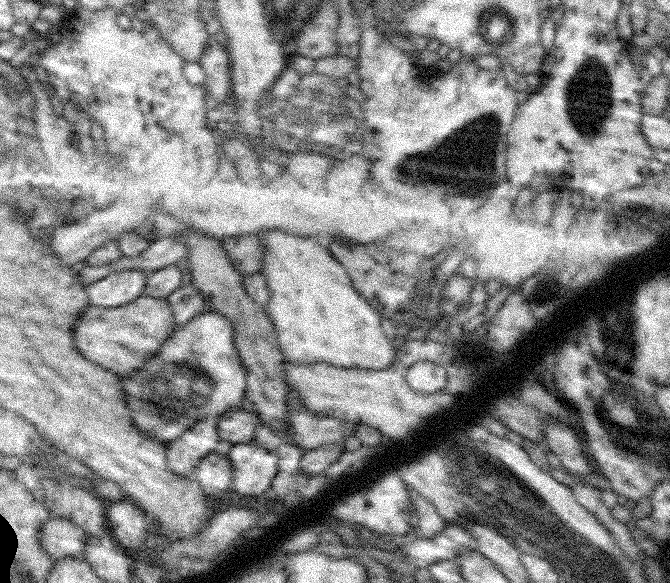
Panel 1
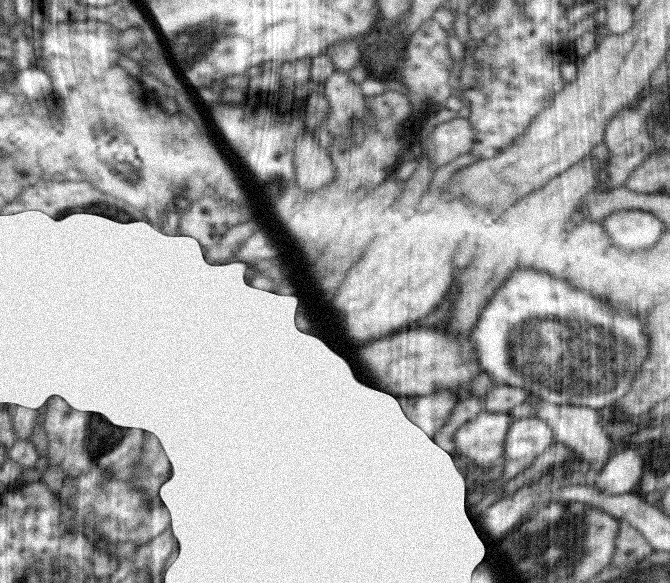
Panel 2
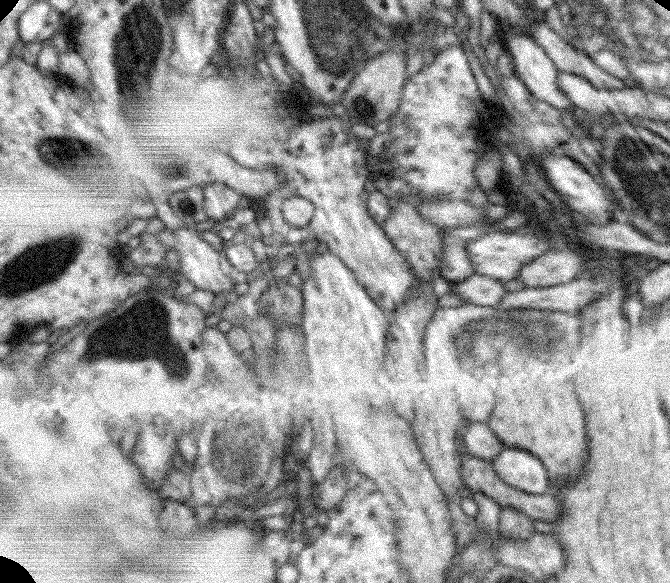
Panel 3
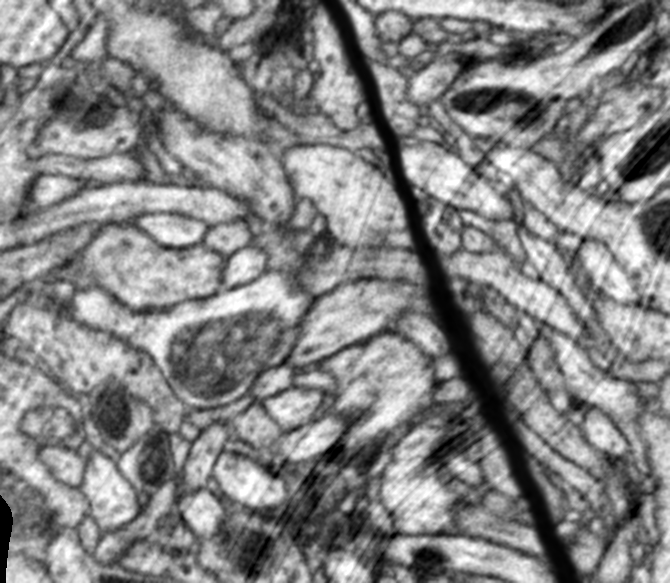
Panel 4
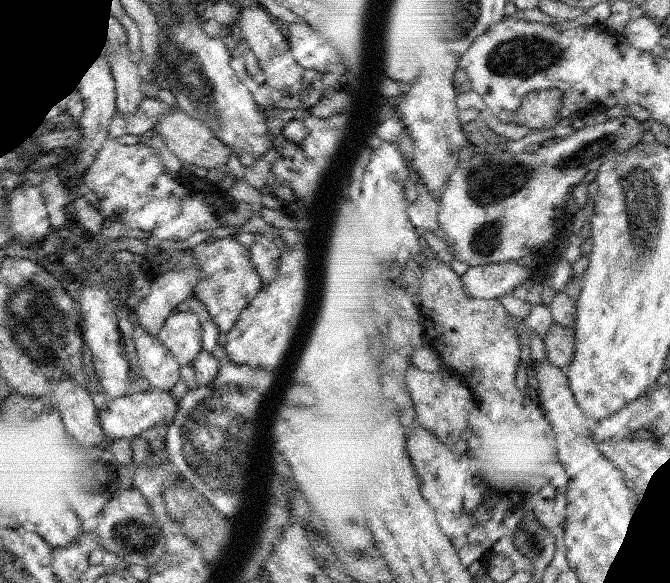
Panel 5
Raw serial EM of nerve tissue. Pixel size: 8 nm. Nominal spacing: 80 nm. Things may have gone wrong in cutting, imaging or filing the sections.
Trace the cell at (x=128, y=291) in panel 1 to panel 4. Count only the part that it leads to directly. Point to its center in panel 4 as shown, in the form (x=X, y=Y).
(x=172, y=230)

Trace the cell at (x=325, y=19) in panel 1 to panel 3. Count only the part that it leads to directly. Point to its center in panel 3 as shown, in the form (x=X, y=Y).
(x=175, y=518)

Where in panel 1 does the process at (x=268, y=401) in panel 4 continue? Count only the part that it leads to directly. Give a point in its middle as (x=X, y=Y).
(x=254, y=467)

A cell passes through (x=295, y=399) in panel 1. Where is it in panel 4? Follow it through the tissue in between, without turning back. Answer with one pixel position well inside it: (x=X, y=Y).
(x=393, y=385)

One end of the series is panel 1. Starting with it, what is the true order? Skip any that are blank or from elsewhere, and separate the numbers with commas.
1, 3, 2, 5, 4

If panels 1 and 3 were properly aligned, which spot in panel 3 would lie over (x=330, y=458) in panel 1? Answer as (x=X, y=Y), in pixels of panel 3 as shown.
(x=418, y=205)

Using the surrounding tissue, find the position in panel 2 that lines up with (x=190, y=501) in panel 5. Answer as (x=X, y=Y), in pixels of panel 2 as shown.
(x=659, y=373)

